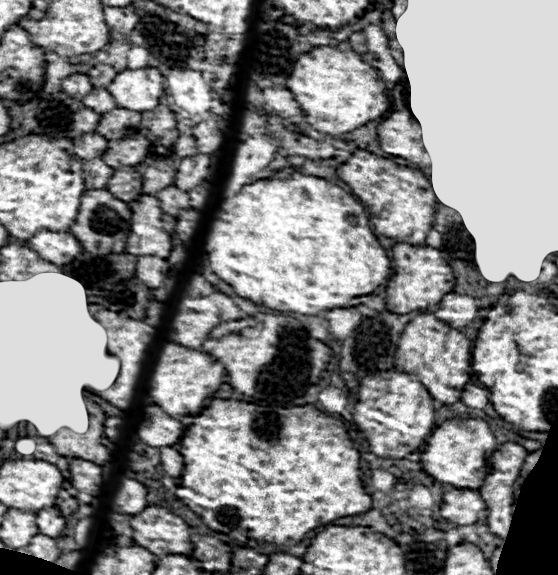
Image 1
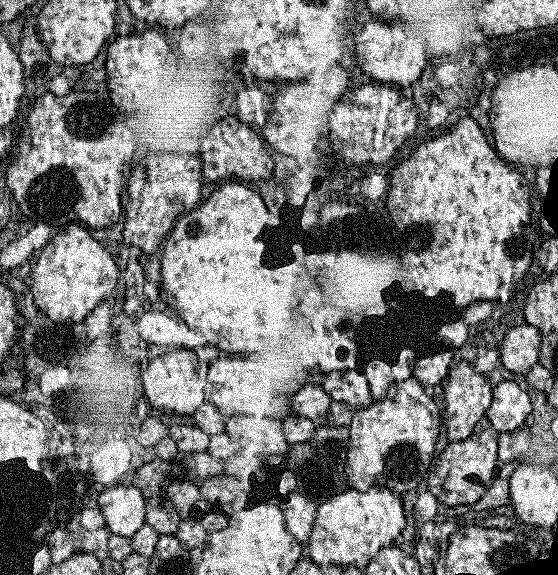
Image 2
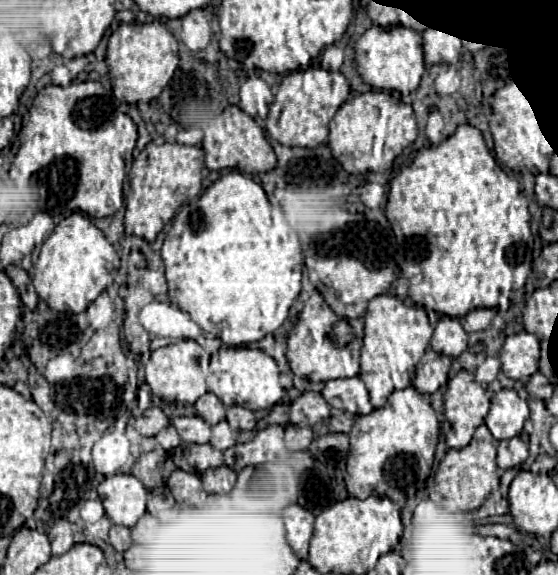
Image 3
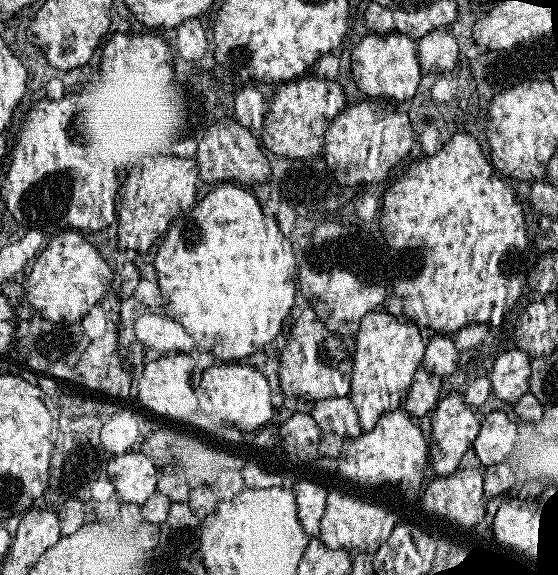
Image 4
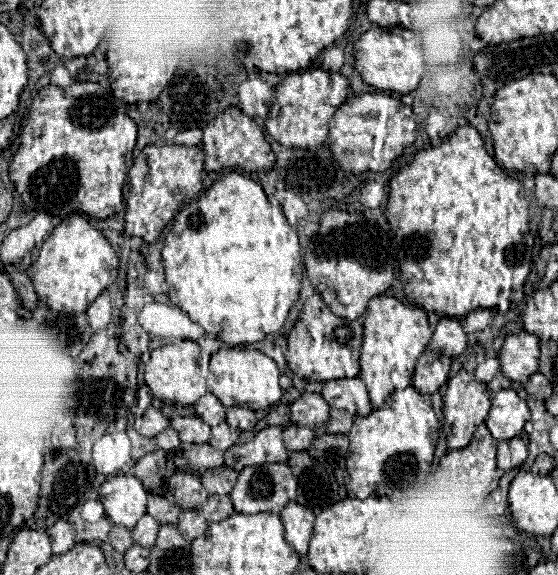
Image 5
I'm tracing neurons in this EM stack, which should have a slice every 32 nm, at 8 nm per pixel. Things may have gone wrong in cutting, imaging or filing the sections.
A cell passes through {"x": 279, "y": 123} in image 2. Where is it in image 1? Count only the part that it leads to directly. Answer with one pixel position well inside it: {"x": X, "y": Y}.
{"x": 439, "y": 357}

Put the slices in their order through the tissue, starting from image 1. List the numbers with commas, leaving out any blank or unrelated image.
1, 2, 5, 3, 4

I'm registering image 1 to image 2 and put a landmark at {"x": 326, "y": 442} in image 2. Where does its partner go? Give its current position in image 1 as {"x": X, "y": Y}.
{"x": 131, "y": 295}

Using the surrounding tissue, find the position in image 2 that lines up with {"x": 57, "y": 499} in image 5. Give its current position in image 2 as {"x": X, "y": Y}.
{"x": 56, "y": 508}

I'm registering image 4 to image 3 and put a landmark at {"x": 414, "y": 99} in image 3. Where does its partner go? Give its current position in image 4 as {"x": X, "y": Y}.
{"x": 410, "y": 108}

